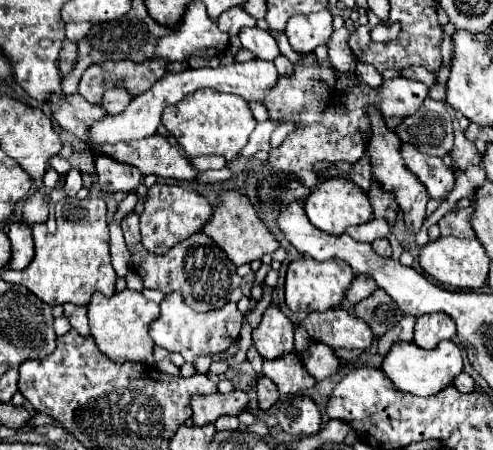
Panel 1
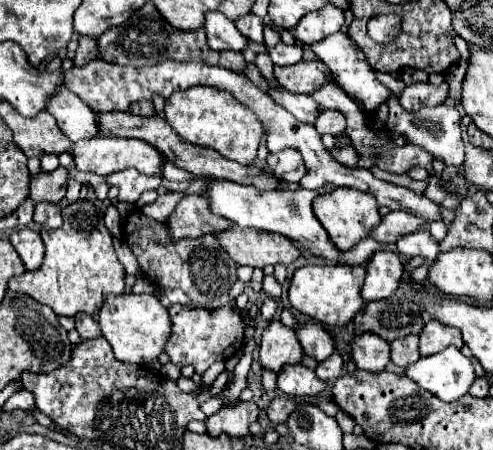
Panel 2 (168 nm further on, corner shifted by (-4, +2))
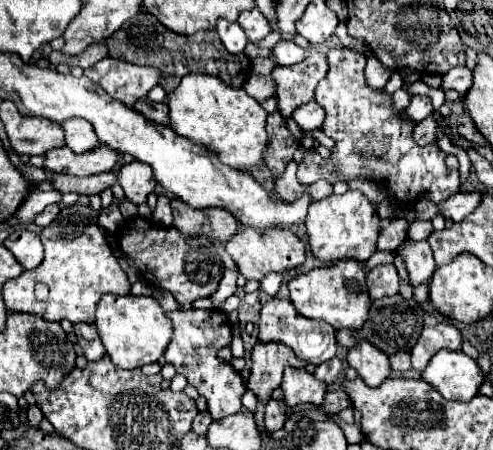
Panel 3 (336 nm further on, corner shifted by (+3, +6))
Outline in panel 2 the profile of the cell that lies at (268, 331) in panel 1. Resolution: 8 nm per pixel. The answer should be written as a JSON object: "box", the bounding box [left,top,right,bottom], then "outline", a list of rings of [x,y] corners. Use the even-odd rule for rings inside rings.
{"box":[260,319,302,373],"outline":[[[272,319],[260,339],[260,365],[278,373],[282,365],[300,363],[300,359],[302,345],[296,333],[278,319]]]}

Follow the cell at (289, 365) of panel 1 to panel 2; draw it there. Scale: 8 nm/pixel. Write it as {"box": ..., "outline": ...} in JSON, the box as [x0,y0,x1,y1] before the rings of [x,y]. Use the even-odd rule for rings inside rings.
{"box":[278,365,326,397],"outline":[[[284,365],[284,369],[278,373],[278,389],[290,397],[302,397],[318,395],[326,389],[326,383],[304,365]]]}

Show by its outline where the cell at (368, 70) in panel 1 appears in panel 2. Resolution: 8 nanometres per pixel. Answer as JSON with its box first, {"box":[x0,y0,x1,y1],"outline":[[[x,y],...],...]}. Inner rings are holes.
{"box":[386,93,464,167],"outline":[[[390,93],[386,105],[390,109],[390,115],[388,115],[388,121],[386,121],[386,129],[390,133],[398,133],[410,145],[416,145],[416,147],[428,151],[432,155],[432,159],[442,159],[446,167],[460,167],[462,165],[464,143],[462,143],[462,137],[460,137],[460,113],[456,111],[456,107],[448,107],[448,105],[440,103],[436,107],[424,107],[422,111],[408,113],[400,105],[396,93]]]}

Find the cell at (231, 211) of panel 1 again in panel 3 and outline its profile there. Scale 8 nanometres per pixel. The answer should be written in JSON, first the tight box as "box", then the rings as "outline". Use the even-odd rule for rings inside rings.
{"box":[225,227,305,281],"outline":[[[243,227],[243,231],[237,233],[237,237],[233,237],[225,245],[225,249],[231,255],[231,259],[235,261],[239,273],[245,279],[255,279],[255,281],[261,281],[271,271],[283,273],[283,271],[295,269],[295,267],[305,263],[305,245],[303,245],[303,241],[293,231],[283,229],[283,227],[271,227],[271,229]]]}

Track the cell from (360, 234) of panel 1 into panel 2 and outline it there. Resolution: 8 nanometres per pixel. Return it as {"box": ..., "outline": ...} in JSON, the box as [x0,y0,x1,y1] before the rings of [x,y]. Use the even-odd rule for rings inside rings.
{"box":[372,211,428,247],"outline":[[[390,211],[382,221],[372,229],[372,239],[376,239],[382,247],[392,247],[398,237],[404,233],[412,233],[420,227],[426,227],[428,221],[420,221],[418,217],[412,217],[410,213],[400,213],[400,211]]]}

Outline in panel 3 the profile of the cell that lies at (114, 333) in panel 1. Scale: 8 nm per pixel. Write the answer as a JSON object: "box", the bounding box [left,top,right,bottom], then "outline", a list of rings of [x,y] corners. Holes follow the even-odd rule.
{"box":[97,295,173,369],"outline":[[[105,295],[97,305],[97,331],[103,339],[109,359],[119,369],[139,369],[155,363],[173,339],[173,325],[153,297],[145,295]]]}

